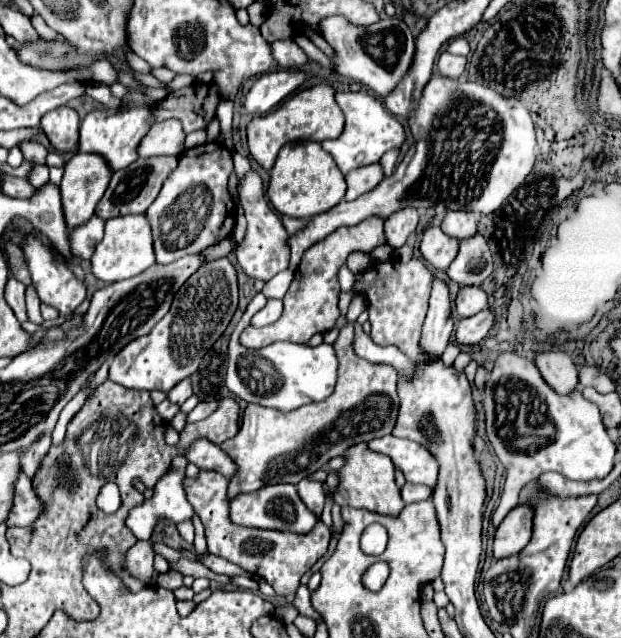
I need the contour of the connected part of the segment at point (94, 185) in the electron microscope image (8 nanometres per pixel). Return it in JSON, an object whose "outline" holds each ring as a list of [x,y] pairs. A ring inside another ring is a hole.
{"outline":[[[77,153],[67,161],[59,189],[61,189],[61,201],[63,201],[65,221],[67,221],[69,229],[75,229],[75,227],[87,223],[87,219],[91,219],[99,199],[103,197],[103,191],[107,189],[111,173],[113,173],[113,169],[109,167],[109,163],[105,163],[105,159],[95,153]]]}

